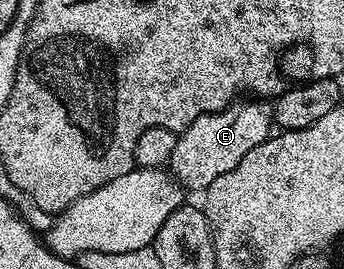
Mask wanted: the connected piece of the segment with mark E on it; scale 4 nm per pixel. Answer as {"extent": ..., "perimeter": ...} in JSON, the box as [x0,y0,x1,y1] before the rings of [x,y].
{"extent":[167,97,274,189],"perimeter":[[[249,97],[244,101],[230,103],[222,111],[207,113],[195,121],[187,130],[177,136],[175,153],[171,153],[167,164],[174,179],[186,189],[198,187],[204,189],[215,181],[215,177],[223,177],[223,173],[235,169],[255,145],[268,139],[274,130],[273,113],[268,102],[257,97]]]}

